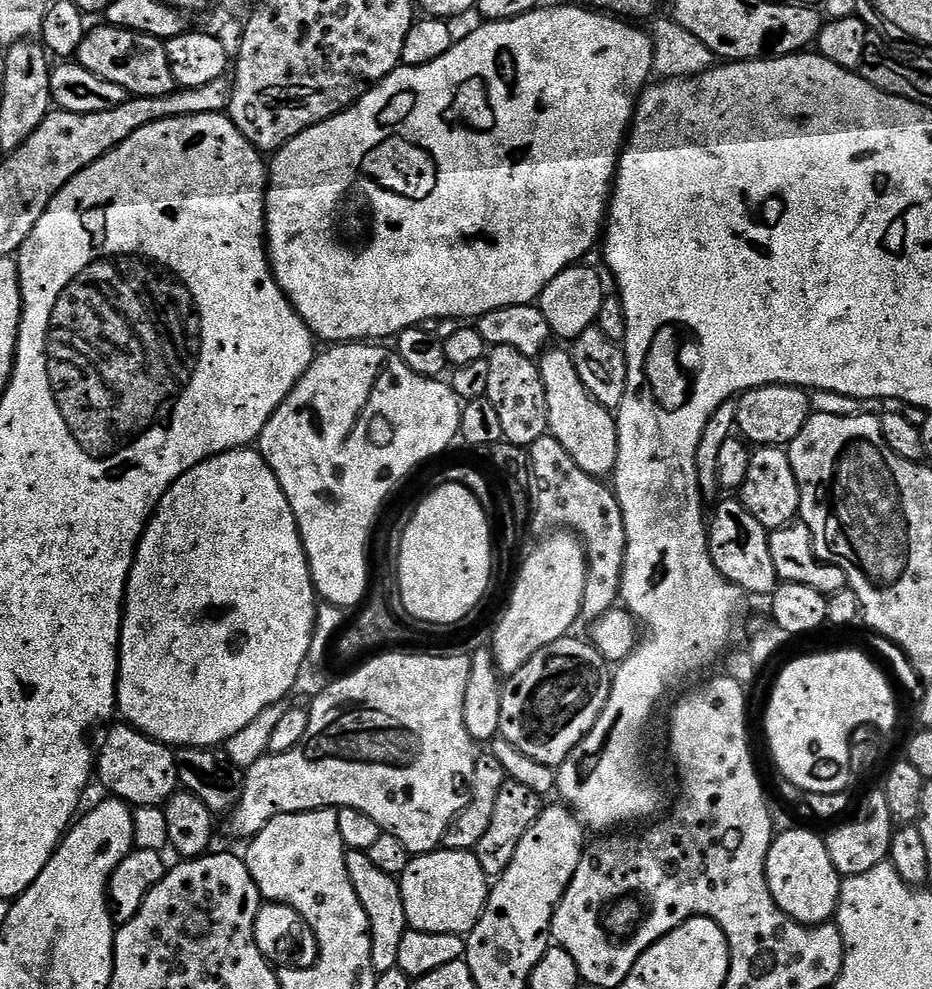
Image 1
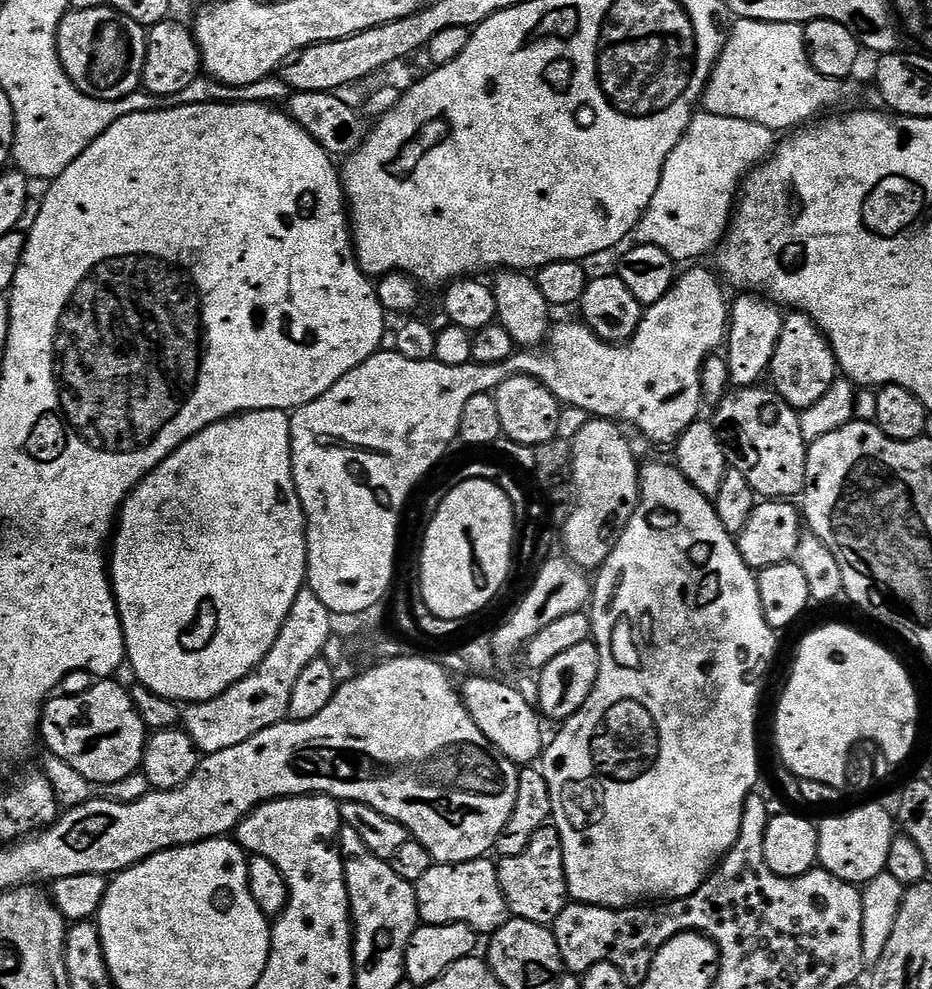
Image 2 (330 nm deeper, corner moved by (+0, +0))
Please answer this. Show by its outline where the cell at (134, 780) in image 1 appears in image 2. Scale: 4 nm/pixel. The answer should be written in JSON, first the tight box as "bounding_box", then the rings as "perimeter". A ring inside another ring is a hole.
{"bounding_box":[39,678,146,786],"perimeter":[[[100,678],[95,682],[92,682],[96,684],[90,685],[89,688],[85,690],[85,692],[80,692],[77,694],[77,696],[60,696],[61,694],[53,695],[51,699],[49,699],[48,703],[44,705],[44,711],[40,717],[39,735],[42,737],[42,744],[44,740],[45,746],[48,747],[49,750],[52,751],[62,763],[69,764],[69,766],[72,767],[82,779],[89,780],[91,783],[90,785],[92,786],[121,782],[122,779],[129,778],[131,775],[139,773],[144,762],[146,729],[144,727],[144,723],[142,722],[142,718],[138,714],[138,710],[132,701],[131,691],[129,691],[127,687],[124,689],[118,681],[119,679],[116,678]]]}

